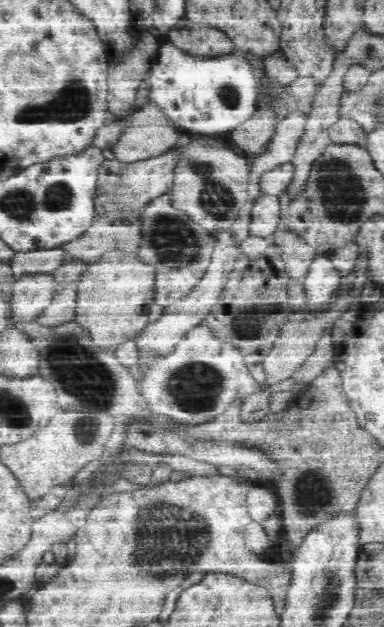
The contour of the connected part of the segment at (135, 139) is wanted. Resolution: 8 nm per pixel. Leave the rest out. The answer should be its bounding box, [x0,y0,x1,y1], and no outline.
[112,123,191,163]

